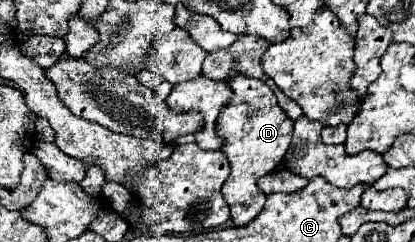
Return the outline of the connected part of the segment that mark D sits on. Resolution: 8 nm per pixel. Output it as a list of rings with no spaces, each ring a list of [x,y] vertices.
[[[236,74],[228,80],[228,86],[232,88],[234,96],[220,110],[218,132],[220,136],[224,136],[224,148],[220,150],[230,160],[232,172],[222,186],[222,194],[230,206],[234,226],[246,226],[262,212],[264,204],[264,194],[256,186],[256,180],[282,164],[292,140],[294,122],[278,106],[276,94],[262,80]]]

